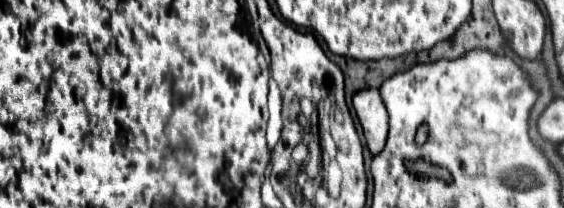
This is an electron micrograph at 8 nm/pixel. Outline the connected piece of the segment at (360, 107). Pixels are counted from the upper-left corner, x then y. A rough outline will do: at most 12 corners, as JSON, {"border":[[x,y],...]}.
{"border":[[377,88],[359,90],[353,106],[375,156],[385,146],[389,114]]}

